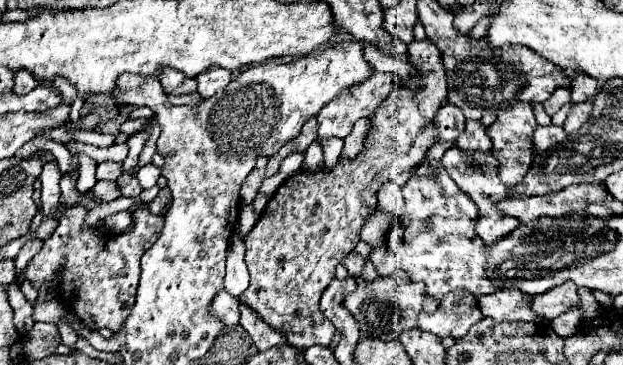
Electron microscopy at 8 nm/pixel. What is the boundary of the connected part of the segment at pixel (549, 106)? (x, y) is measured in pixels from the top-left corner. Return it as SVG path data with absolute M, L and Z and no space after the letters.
M558 88L546 102L544 102L544 110L548 116L554 116L564 104L570 102L570 90L568 88Z

